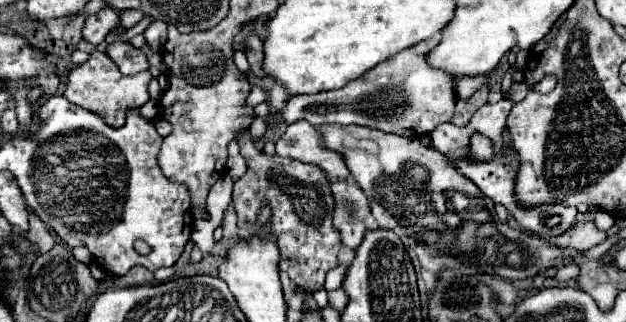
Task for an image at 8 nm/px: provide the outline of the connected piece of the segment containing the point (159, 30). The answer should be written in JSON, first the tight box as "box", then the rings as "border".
{"box":[144,21,166,53],"border":[[[152,21],[150,27],[144,31],[146,43],[152,49],[152,53],[162,53],[164,39],[166,39],[166,23],[164,21]]]}

